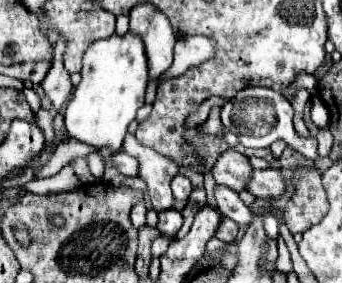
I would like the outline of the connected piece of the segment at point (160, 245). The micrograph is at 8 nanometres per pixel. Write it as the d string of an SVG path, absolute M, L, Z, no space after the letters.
M160 236L156 238L151 246L151 254L153 258L160 258L160 256L166 253L172 238L166 236Z

